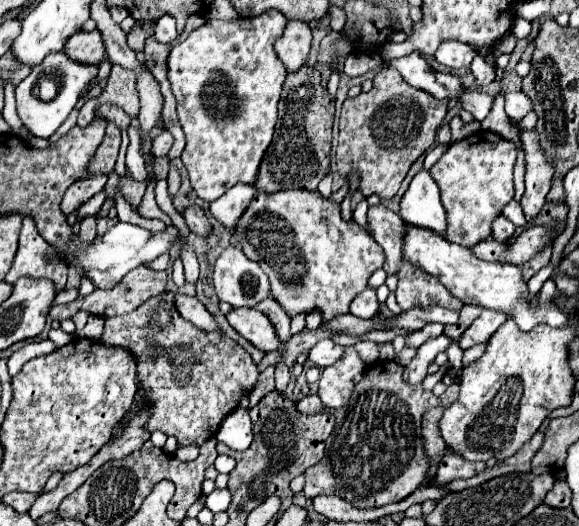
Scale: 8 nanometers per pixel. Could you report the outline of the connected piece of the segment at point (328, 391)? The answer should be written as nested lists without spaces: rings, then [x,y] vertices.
[[[352,346],[346,348],[346,350],[344,350],[344,356],[342,356],[338,362],[334,362],[332,366],[326,366],[326,368],[322,370],[322,374],[320,374],[318,396],[320,396],[322,404],[324,404],[326,408],[344,408],[344,406],[348,404],[352,392],[354,392],[354,376],[356,376],[358,372],[362,372],[362,370],[364,370],[364,362],[360,360],[360,356],[354,352]]]

